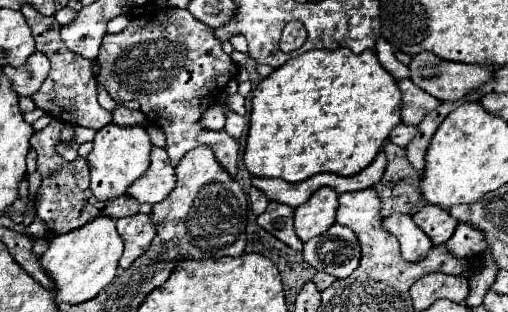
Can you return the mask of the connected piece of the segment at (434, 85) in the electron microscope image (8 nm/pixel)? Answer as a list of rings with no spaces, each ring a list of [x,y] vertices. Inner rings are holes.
[[[419,52],[409,62],[409,78],[427,94],[437,100],[459,100],[465,98],[471,90],[477,90],[491,78],[491,68],[479,64],[459,64],[437,58],[433,52]]]

